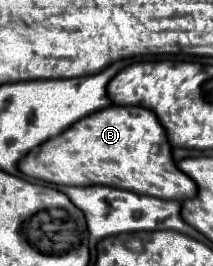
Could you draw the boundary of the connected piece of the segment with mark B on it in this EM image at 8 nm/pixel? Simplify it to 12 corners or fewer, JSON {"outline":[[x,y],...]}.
{"outline":[[111,105],[19,161],[53,185],[185,201],[155,113]]}

